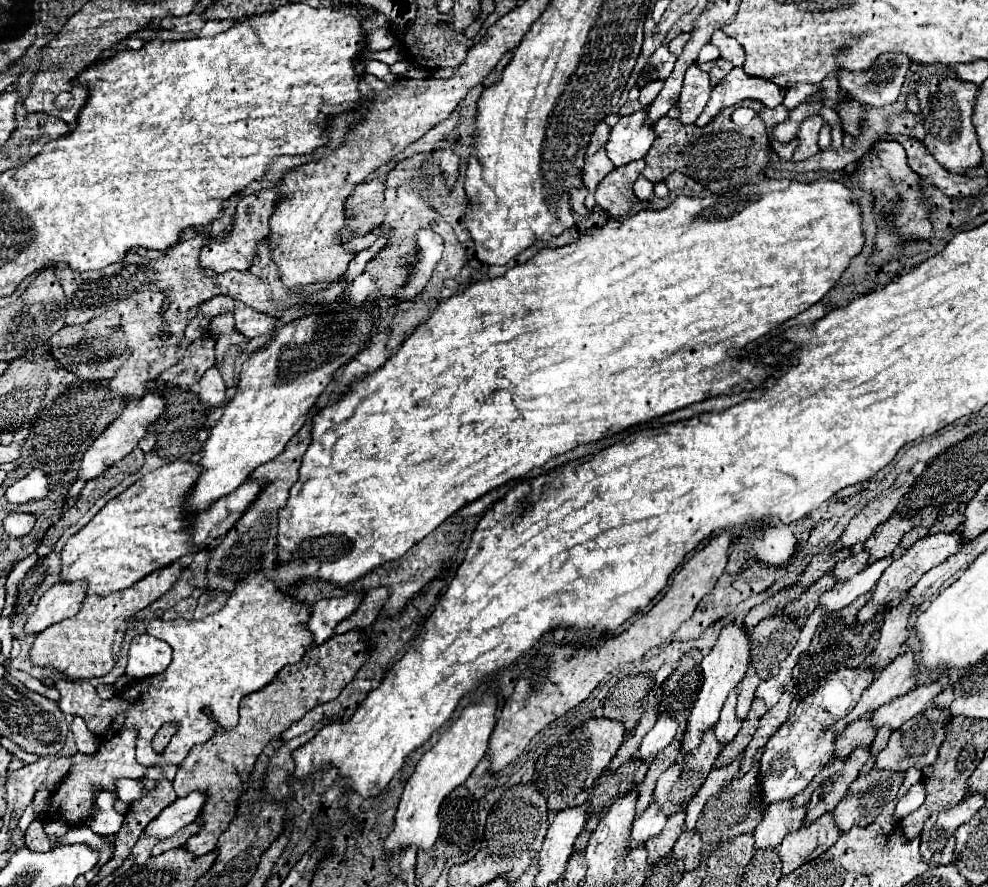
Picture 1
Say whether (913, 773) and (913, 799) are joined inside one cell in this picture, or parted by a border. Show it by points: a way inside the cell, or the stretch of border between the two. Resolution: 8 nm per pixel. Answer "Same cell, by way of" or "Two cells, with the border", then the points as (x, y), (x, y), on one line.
Two cells, with the border (899, 798), (903, 797), (911, 789), (911, 786), (914, 786), (915, 784), (918, 784), (920, 781), (922, 781)

